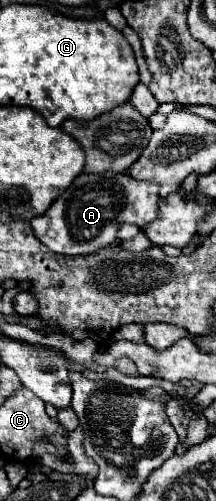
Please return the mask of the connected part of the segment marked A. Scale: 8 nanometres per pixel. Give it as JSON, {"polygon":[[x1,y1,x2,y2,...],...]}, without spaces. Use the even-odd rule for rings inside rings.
{"polygon":[[81,173,67,191,43,213,31,219,33,233,53,253,89,255,115,243,123,223,145,227,159,217,159,183,139,181,129,173]]}

